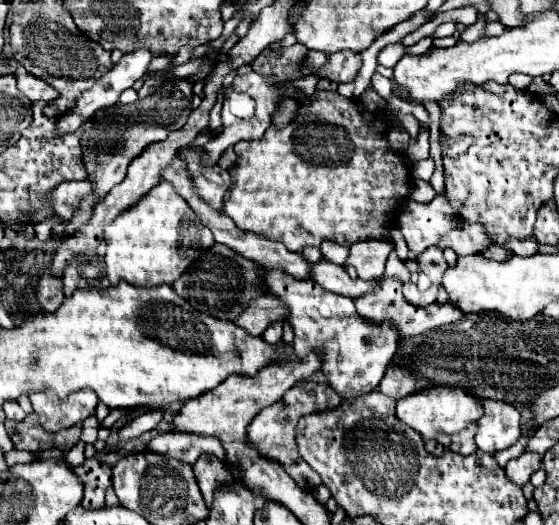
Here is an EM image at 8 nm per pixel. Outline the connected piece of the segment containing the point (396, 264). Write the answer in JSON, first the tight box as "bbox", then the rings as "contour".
{"bbox":[385,249,409,281],"contour":[[[393,249],[393,251],[391,251],[391,255],[387,257],[385,275],[399,277],[399,281],[409,281],[409,271],[407,271],[407,267],[403,265],[403,261],[397,257],[395,249]]]}

